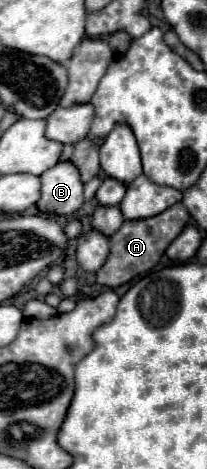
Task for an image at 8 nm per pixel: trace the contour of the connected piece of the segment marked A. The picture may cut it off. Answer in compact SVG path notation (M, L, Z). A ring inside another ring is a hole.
M181 202L173 204L165 212L151 216L151 218L141 218L141 220L125 220L123 226L111 236L111 254L97 270L97 282L109 288L117 288L135 276L151 270L159 260L165 248L177 238L177 234L187 226L189 222L189 212Z

